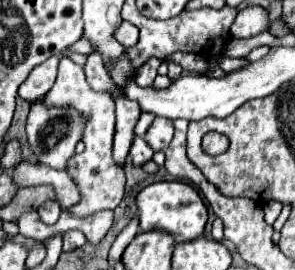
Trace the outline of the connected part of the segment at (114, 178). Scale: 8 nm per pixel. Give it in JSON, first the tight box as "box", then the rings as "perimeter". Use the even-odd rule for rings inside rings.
{"box":[44,57,126,217],"perimeter":[[[62,57],[56,83],[46,93],[44,101],[50,107],[72,105],[72,107],[76,107],[76,111],[82,111],[82,115],[86,117],[86,129],[84,129],[84,137],[82,137],[86,149],[80,155],[74,155],[66,167],[66,171],[70,173],[70,177],[76,181],[76,185],[80,189],[82,201],[78,205],[70,207],[68,211],[84,217],[84,215],[92,215],[102,209],[116,209],[124,195],[126,177],[124,177],[124,169],[120,169],[120,165],[112,157],[112,139],[114,139],[114,125],[116,125],[114,99],[108,93],[94,91],[92,87],[88,87],[82,67],[76,65],[74,61],[70,61],[68,57]]]}

